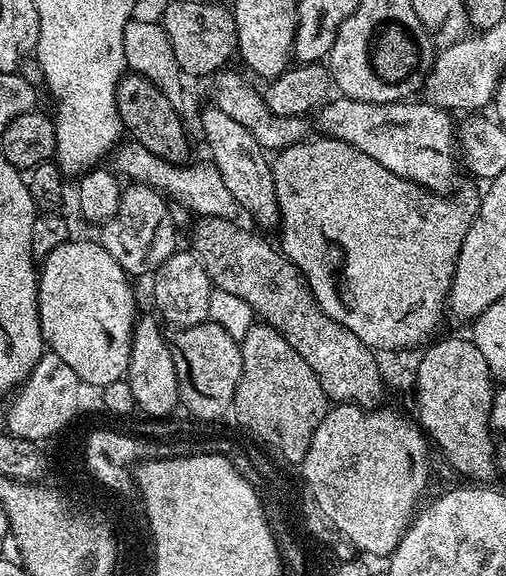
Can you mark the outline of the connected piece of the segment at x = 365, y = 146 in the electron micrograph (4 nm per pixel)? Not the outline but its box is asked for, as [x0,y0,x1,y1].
[317,95,458,191]

